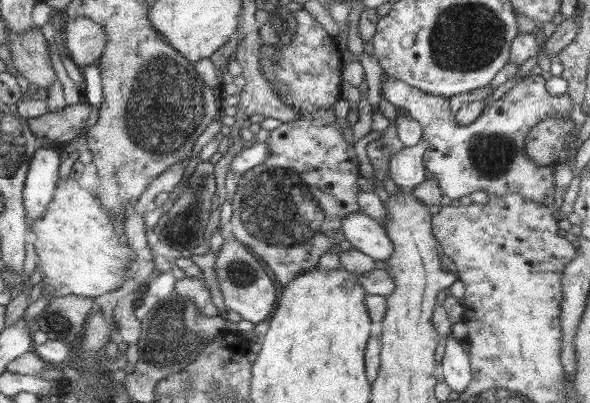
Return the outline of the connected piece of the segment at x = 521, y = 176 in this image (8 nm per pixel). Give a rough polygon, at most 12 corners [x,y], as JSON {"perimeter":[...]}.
{"perimeter":[[387,76],[386,102],[421,125],[446,197],[516,192],[550,207],[555,164],[526,133],[570,115],[525,76],[468,125],[448,99]]}

